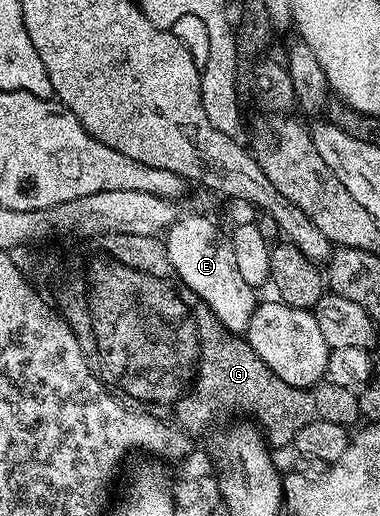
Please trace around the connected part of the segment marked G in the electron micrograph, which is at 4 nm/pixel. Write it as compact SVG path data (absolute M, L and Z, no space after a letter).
M216 318L213 325L204 332L195 379L184 395L173 403L172 417L178 427L190 435L197 436L197 433L205 431L212 424L213 416L223 416L237 411L251 414L256 418L266 443L273 448L285 445L288 447L294 443L297 430L309 422L327 421L351 426L351 423L360 419L359 397L354 389L337 386L328 380L319 381L307 388L290 386L268 369L242 335L231 333Z

